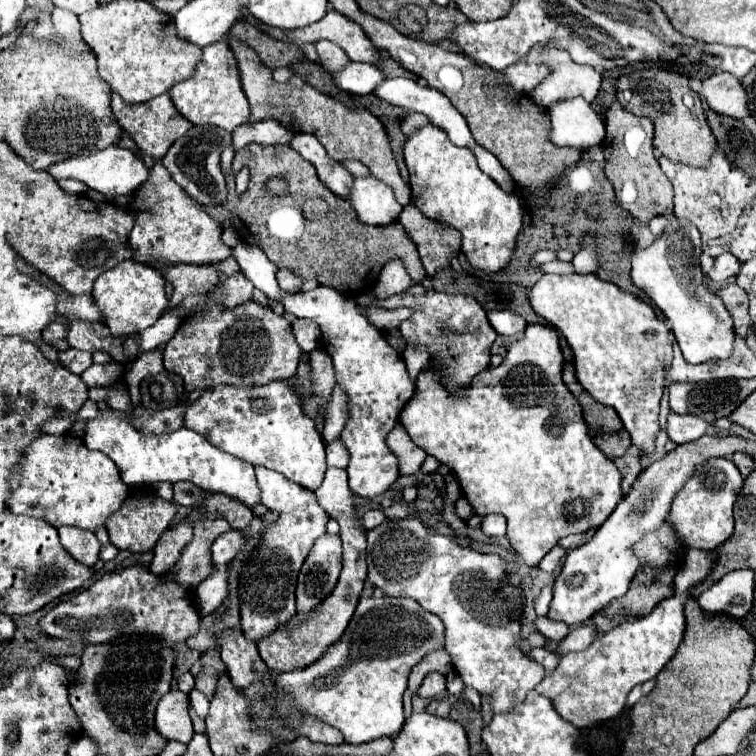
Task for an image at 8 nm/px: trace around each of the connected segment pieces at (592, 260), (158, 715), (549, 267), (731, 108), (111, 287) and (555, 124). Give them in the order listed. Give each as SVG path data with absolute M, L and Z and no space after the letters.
M587 232L587 234L581 238L583 248L575 254L575 262L573 262L577 274L591 274L591 272L597 270L597 254L595 254L593 242L595 242L593 232Z
M171 690L167 692L155 710L155 730L165 736L165 740L177 740L187 744L193 738L193 726L189 718L189 696Z
M553 260L553 262L545 262L539 266L541 272L551 272L551 274L571 274L573 272L573 264L571 262L559 262L559 260Z
M727 72L713 74L711 78L703 80L699 96L717 114L723 114L723 116L729 116L735 120L743 120L749 116L747 94L745 94L741 82Z
M125 260L101 274L93 286L93 298L97 300L97 306L101 308L105 324L113 336L145 330L147 326L155 324L161 312L167 308L163 276L153 272L153 268L145 268L145 264L133 264L133 260Z
M573 98L549 108L551 128L549 140L555 146L571 146L587 150L605 138L605 124L597 112L581 98Z

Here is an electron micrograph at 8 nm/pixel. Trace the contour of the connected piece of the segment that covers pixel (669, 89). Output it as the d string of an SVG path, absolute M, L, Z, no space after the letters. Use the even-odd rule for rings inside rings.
M643 70L641 78L619 78L617 80L617 98L623 96L625 88L631 90L631 100L623 104L625 110L647 116L655 124L655 148L677 162L685 162L689 166L705 166L709 156L717 150L715 136L711 134L707 120L703 116L701 98L691 92L687 76L667 72L667 70ZM689 94L689 100L685 100Z

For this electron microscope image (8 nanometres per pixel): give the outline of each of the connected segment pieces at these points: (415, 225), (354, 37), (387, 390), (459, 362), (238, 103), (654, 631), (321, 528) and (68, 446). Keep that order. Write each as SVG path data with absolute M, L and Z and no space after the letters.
M413 204L403 208L399 224L417 246L423 268L429 276L433 276L435 270L447 266L453 252L461 248L461 234L453 226L423 216L421 210Z
M329 6L327 14L311 24L309 28L301 28L299 32L289 32L289 38L299 42L317 42L317 40L333 40L339 44L353 62L377 62L379 50L373 48L365 32L359 24L347 20L343 14Z
M239 242L233 248L233 258L241 266L241 272L255 284L255 288L259 288L267 298L281 302L285 312L295 314L299 318L311 318L319 324L321 328L319 344L331 356L333 366L335 366L337 384L349 396L351 418L345 430L341 432L341 440L351 454L351 462L347 466L349 488L357 496L363 496L363 498L381 496L399 478L397 458L387 450L385 436L397 424L401 408L411 400L413 390L415 390L407 374L405 362L387 344L383 332L377 328L371 328L365 316L361 316L353 298L345 298L343 294L337 294L333 288L319 286L317 280L303 280L299 292L305 292L305 294L293 294L293 296L283 294L275 280L277 266L269 262L265 252L257 246Z
M427 290L421 296L394 295L387 299L379 300L372 294L362 295L357 299L362 306L373 304L381 308L395 309L399 307L411 308L413 316L401 322L401 334L407 346L425 348L435 364L435 370L441 376L447 392L461 394L469 388L473 376L483 372L489 366L489 348L497 338L497 332L491 328L485 310L477 304L475 298L465 294L447 294Z
M219 40L219 42L205 46L203 56L201 56L193 76L189 80L175 84L169 90L169 96L171 96L171 102L175 104L177 112L181 112L181 116L195 126L211 124L211 126L219 126L227 132L233 132L237 126L245 124L247 116L249 116L249 102L239 86L237 64L235 64L233 52L227 46L227 40Z
M693 548L687 550L683 564L675 576L673 596L657 604L649 616L619 624L611 632L597 636L597 640L587 650L561 656L559 666L549 676L545 676L541 684L537 684L537 692L547 696L553 702L557 714L577 728L615 718L623 710L629 690L655 678L657 672L665 666L665 662L669 662L669 658L677 650L677 644L681 642L685 630L683 604L689 596L687 590L691 588L691 584L701 582L701 578L707 576L713 560L715 552L703 552Z
M255 466L255 472L257 486L261 490L261 504L269 512L275 512L277 520L261 534L259 546L251 552L239 578L241 628L249 640L267 636L295 614L295 584L299 568L307 558L313 542L327 532L329 522L329 516L323 512L311 490L297 486L275 470Z
M71 432L61 436L41 434L27 446L27 462L23 454L21 464L11 468L11 512L41 518L55 528L77 526L95 532L99 526L105 524L105 520L115 512L117 506L121 506L127 496L127 486L121 480L119 472L115 472L115 468L117 466L105 454L85 448L83 440L79 436L73 436Z

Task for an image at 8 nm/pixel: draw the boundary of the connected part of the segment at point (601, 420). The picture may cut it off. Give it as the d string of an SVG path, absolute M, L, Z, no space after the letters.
M569 362L563 368L563 382L569 388L569 392L577 398L577 402L581 404L583 418L589 428L589 436L597 444L597 448L609 458L617 458L617 456L625 454L625 450L629 448L631 442L629 442L629 434L625 432L617 412L609 406L595 402L579 386L579 382L575 380L575 368Z

